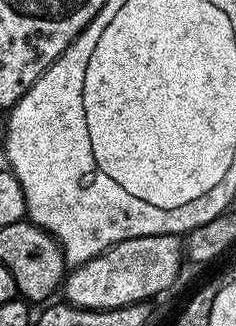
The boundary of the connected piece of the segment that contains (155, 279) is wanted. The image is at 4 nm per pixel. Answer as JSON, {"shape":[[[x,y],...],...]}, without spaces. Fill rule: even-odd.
{"shape":[[[151,235],[150,237],[130,237],[90,261],[73,266],[67,272],[62,284],[62,295],[69,304],[82,310],[114,310],[135,303],[147,303],[154,300],[155,295],[168,291],[176,283],[180,275],[180,266],[185,266],[186,256],[179,235]]]}

